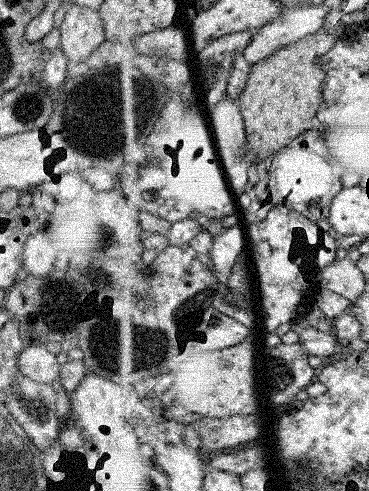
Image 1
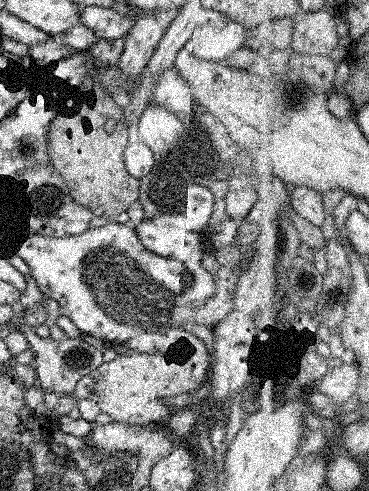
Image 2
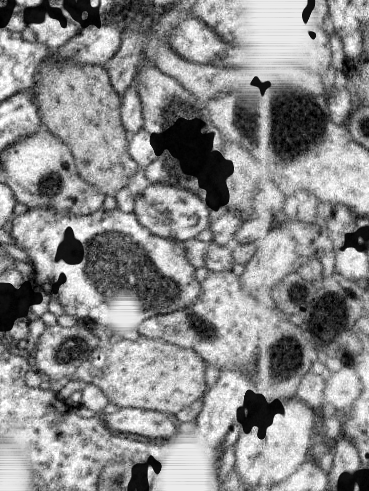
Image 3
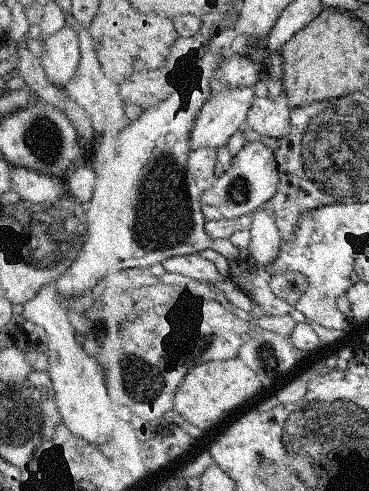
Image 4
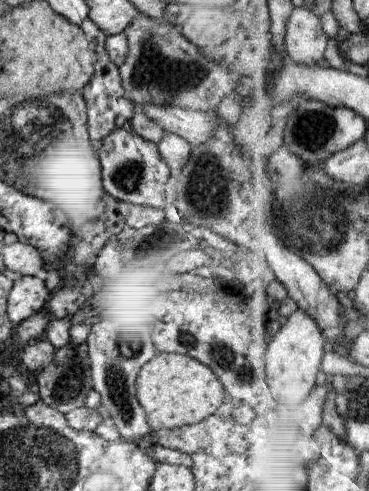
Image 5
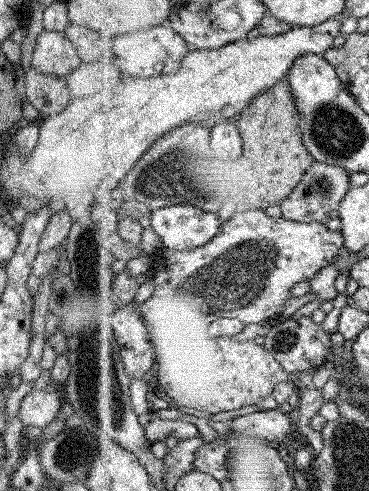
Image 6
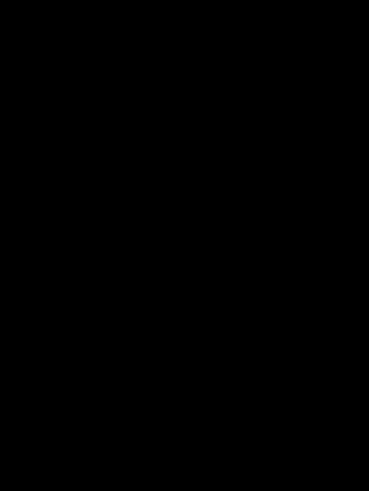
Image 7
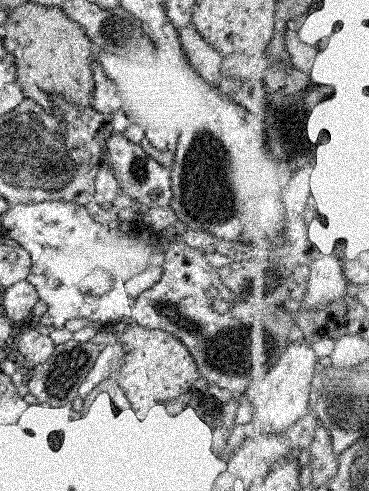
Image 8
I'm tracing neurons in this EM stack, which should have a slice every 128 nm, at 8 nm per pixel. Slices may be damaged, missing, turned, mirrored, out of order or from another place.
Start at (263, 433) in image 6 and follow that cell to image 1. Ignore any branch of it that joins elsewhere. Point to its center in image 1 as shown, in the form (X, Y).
(220, 434)

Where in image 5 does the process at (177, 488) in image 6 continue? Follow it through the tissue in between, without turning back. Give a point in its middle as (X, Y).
(173, 486)

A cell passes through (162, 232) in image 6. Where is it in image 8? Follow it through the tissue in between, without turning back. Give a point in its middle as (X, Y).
(141, 178)

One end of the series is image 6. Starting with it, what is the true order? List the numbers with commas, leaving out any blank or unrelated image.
6, 2, 3, 1, 8, 4, 5

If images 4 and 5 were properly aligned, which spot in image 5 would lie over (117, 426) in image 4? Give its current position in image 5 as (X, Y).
(267, 420)

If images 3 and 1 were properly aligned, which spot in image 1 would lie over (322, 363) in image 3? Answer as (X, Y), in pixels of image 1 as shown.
(66, 348)

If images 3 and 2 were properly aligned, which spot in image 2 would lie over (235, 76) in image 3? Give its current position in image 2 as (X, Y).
(237, 61)

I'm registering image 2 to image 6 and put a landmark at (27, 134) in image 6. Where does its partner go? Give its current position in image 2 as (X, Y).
(343, 119)

